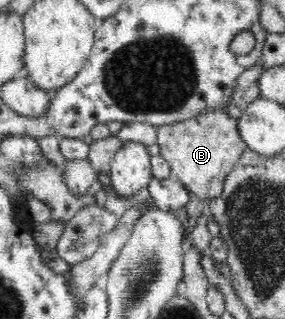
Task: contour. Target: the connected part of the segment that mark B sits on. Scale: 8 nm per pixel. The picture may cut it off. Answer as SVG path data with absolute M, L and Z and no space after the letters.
M210 110L198 115L191 120L156 128L156 143L159 145L160 154L170 165L171 177L176 178L190 194L207 204L222 194L226 176L232 172L234 164L240 160L247 146L236 130L238 120L235 113Z

